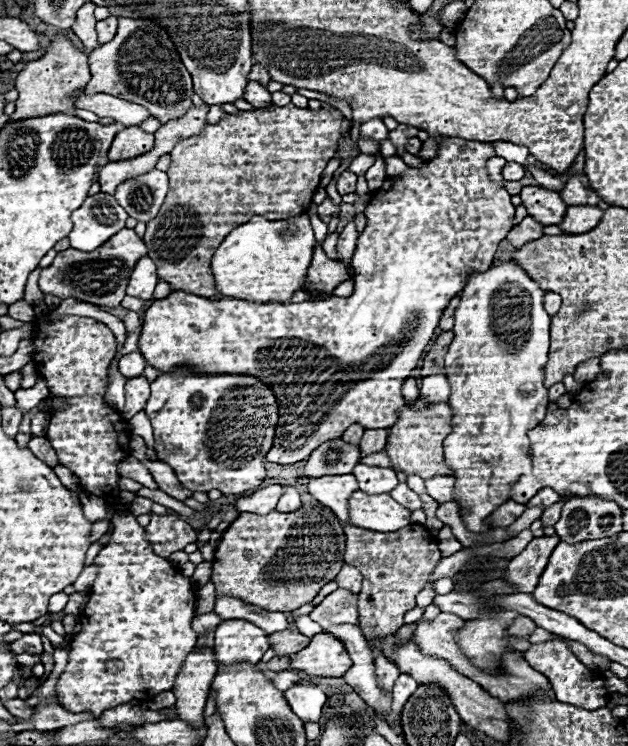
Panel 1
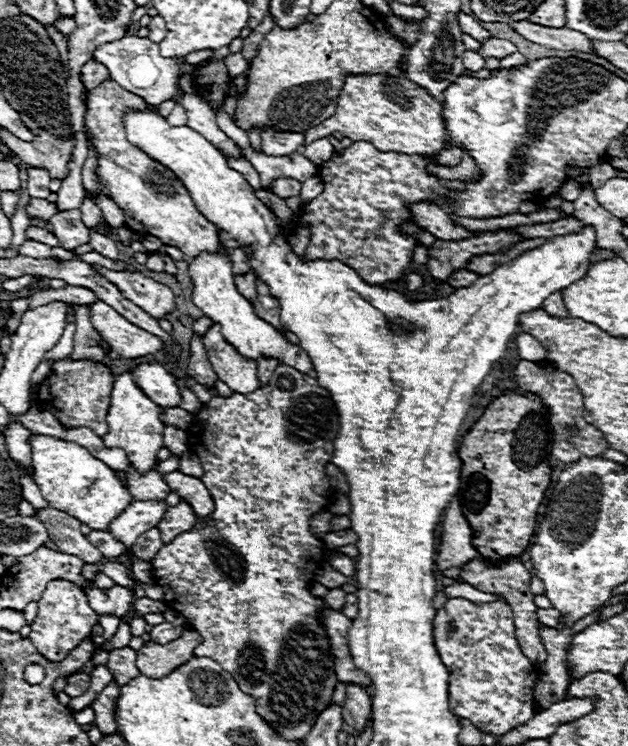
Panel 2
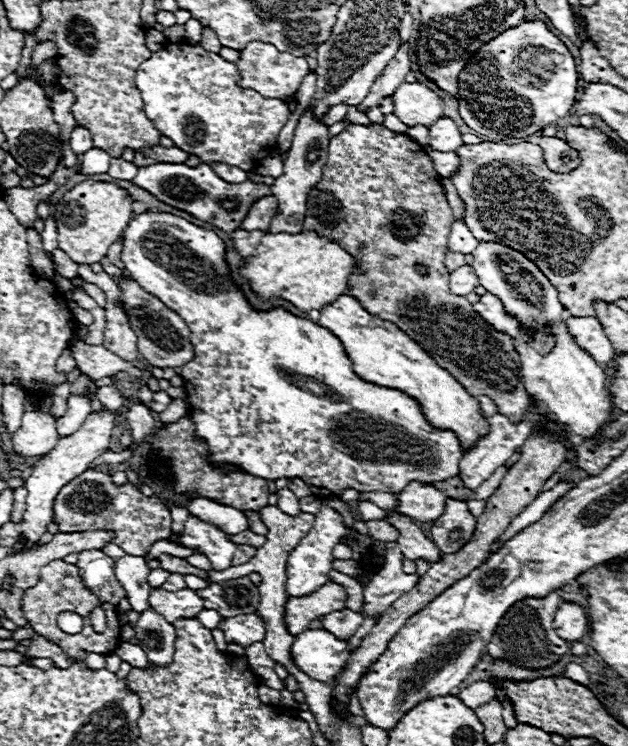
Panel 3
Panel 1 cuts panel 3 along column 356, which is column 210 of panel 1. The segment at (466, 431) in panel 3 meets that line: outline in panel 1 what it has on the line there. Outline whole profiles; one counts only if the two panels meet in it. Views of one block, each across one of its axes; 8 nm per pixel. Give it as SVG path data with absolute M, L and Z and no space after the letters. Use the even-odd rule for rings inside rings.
M444 138L438 144L438 154L424 162L424 166L420 168L412 168L408 166L406 172L402 172L402 176L388 176L384 180L384 186L372 192L372 198L364 210L366 216L366 228L358 238L358 248L352 256L352 270L354 270L354 294L350 298L328 298L328 300L314 300L314 302L298 302L298 304L280 304L280 302L248 302L248 300L238 300L238 298L222 298L222 300L208 300L202 296L194 296L194 294L186 294L182 290L172 292L168 298L164 300L156 300L144 316L144 324L142 324L142 334L140 334L140 352L146 358L146 362L150 366L154 366L160 372L174 372L174 368L190 368L190 372L206 372L206 374L246 374L246 376L254 376L258 380L262 380L264 384L270 386L286 386L286 400L292 398L292 404L280 404L280 420L282 420L282 434L288 434L286 430L300 430L304 428L308 432L306 438L306 460L308 456L322 446L326 440L336 440L342 438L342 434L346 432L346 428L350 424L362 424L364 428L390 428L390 424L394 424L394 420L398 420L398 412L402 410L404 398L402 398L402 384L406 378L410 378L410 372L416 368L416 362L420 360L420 354L424 352L424 348L428 346L434 328L438 326L442 312L446 310L446 304L452 300L452 296L456 296L458 292L462 292L462 288L466 286L466 280L474 274L474 272L484 272L486 268L492 266L494 254L498 244L506 238L506 234L510 232L512 218L514 218L514 206L510 202L510 194L506 192L506 188L498 182L492 182L488 178L488 170L486 170L486 162L496 156L494 146L488 142L468 142L462 138Z

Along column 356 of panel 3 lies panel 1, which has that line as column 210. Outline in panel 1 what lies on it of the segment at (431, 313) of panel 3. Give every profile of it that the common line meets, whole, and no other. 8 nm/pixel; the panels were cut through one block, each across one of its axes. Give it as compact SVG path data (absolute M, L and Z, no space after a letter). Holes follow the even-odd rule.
M294 104L288 106L266 106L266 108L256 108L256 110L246 110L246 112L238 112L238 114L226 114L218 124L208 124L198 136L190 136L182 142L178 142L174 146L174 150L170 152L172 156L172 164L168 168L168 180L170 180L170 190L166 194L166 200L158 212L158 216L154 220L148 222L146 234L144 234L144 244L148 246L148 256L154 260L156 268L158 268L158 278L166 280L170 284L170 290L184 290L190 294L198 294L202 298L224 298L214 284L214 276L210 270L210 260L218 248L218 244L222 244L222 240L232 232L234 226L248 222L252 216L264 216L266 220L286 220L286 218L294 218L300 216L308 210L308 206L312 204L312 196L320 184L320 174L326 168L326 164L332 160L332 156L336 154L336 144L340 138L340 128L342 128L342 120L344 116L338 110L324 110L320 108L318 112L312 112L308 108L296 108Z

